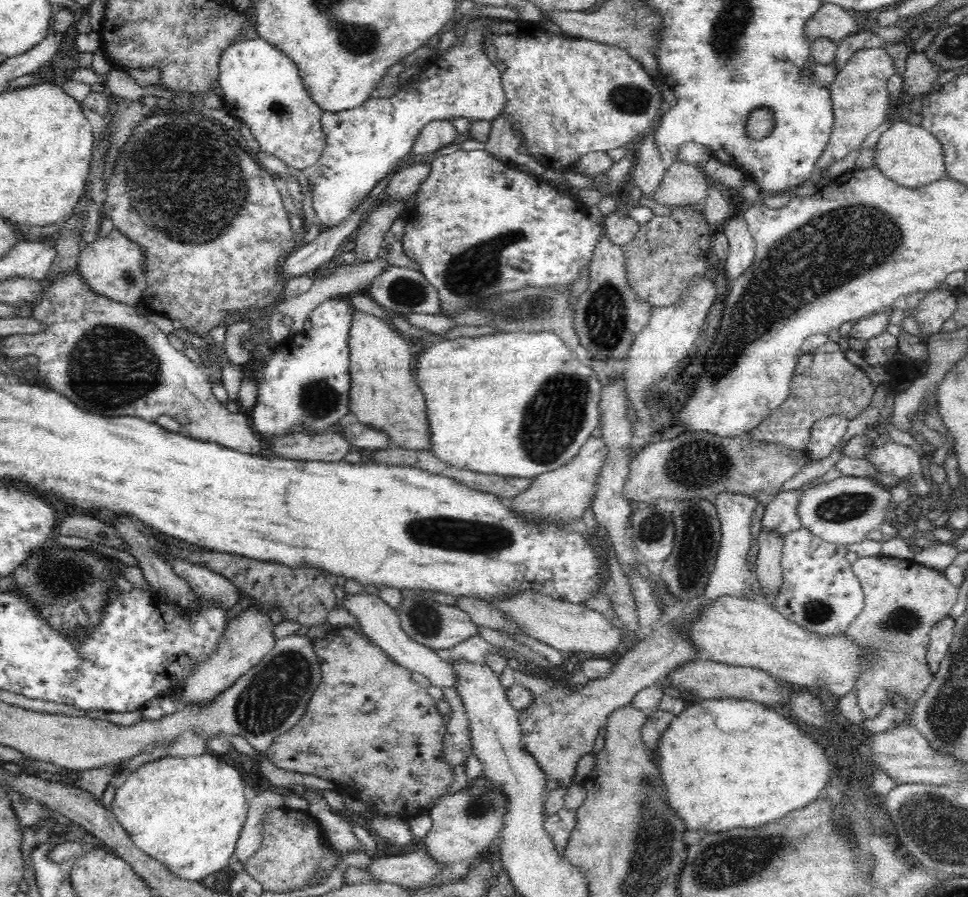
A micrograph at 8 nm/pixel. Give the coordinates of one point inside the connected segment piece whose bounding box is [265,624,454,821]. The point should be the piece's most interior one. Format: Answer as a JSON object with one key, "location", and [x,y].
{"location":[369,726]}

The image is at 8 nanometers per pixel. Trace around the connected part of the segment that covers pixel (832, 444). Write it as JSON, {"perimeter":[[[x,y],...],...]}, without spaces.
{"perimeter":[[[836,414],[819,418],[811,428],[810,442],[804,453],[816,460],[828,456],[842,442],[848,422],[848,417]]]}

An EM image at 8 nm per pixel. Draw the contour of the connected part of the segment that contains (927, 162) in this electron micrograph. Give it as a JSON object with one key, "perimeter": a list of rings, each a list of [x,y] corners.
{"perimeter":[[[910,121],[892,122],[892,126],[882,133],[876,146],[874,164],[890,180],[915,189],[931,182],[947,178],[944,164],[942,143],[922,125],[911,124]]]}

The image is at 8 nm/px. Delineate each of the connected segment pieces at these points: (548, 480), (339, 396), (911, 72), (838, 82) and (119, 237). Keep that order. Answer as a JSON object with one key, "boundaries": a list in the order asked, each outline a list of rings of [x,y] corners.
{"boundaries":[[[[590,437],[570,462],[556,470],[538,475],[532,479],[532,484],[528,490],[514,499],[506,500],[504,504],[508,507],[512,506],[510,509],[520,512],[526,518],[556,520],[556,522],[560,522],[556,525],[562,525],[566,532],[586,532],[586,525],[581,523],[582,516],[590,508],[592,498],[596,495],[598,476],[606,464],[606,458],[608,458],[608,447],[606,447],[604,439],[602,437]]],[[[343,297],[330,298],[314,308],[308,318],[311,327],[300,334],[288,335],[278,343],[278,348],[272,352],[267,361],[250,361],[240,365],[248,372],[255,372],[257,378],[257,401],[250,414],[254,432],[267,438],[282,438],[290,432],[322,433],[344,418],[350,412],[349,400],[351,389],[351,374],[349,373],[350,347],[348,347],[349,330],[354,307]]],[[[910,52],[906,61],[906,70],[903,72],[902,87],[907,90],[911,95],[923,97],[924,95],[930,94],[934,82],[936,82],[938,76],[942,75],[942,69],[940,65],[932,63],[926,57],[924,52]]],[[[863,48],[855,52],[837,72],[836,78],[829,84],[834,113],[833,131],[822,156],[814,166],[813,176],[820,174],[837,160],[842,160],[850,152],[862,149],[869,134],[886,120],[890,110],[888,80],[894,74],[896,74],[896,66],[890,54],[885,50],[871,48]]],[[[114,228],[106,238],[98,238],[83,248],[76,269],[92,291],[136,308],[142,301],[142,292],[149,286],[144,270],[144,254],[142,246]]]]}

